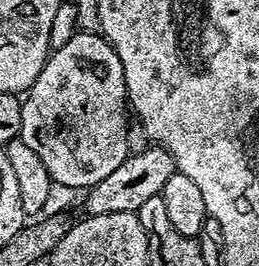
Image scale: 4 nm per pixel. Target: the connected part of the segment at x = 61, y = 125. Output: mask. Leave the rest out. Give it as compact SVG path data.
M77 30L68 41L68 45L60 45L51 50L44 69L40 69L40 77L36 77L36 81L29 91L25 92L22 99L22 133L20 138L24 141L24 145L31 147L40 156L40 161L44 161L51 179L59 188L82 187L81 189L89 189L92 185L96 185L96 181L104 181L104 177L108 177L108 173L113 173L130 154L127 122L128 100L126 98L126 86L124 85L124 65L120 65L120 57L116 57L116 49L112 49L112 45L107 39L103 39L101 34L93 31Z

